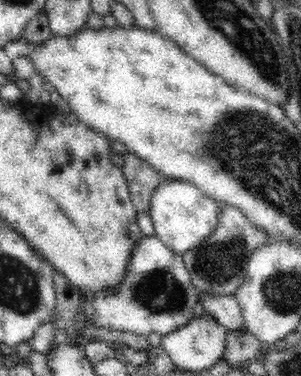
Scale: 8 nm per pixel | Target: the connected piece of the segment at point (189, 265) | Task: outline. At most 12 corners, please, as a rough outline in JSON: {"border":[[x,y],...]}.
{"border":[[240,209],[183,254],[198,298],[233,295],[267,240]]}

